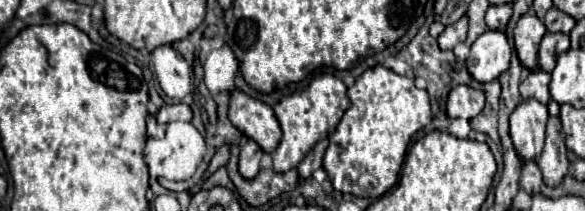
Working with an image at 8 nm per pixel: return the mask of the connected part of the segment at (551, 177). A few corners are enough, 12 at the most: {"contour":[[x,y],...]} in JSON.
{"contour":[[551,116],[537,162],[543,182],[559,186],[569,170],[561,120]]}

